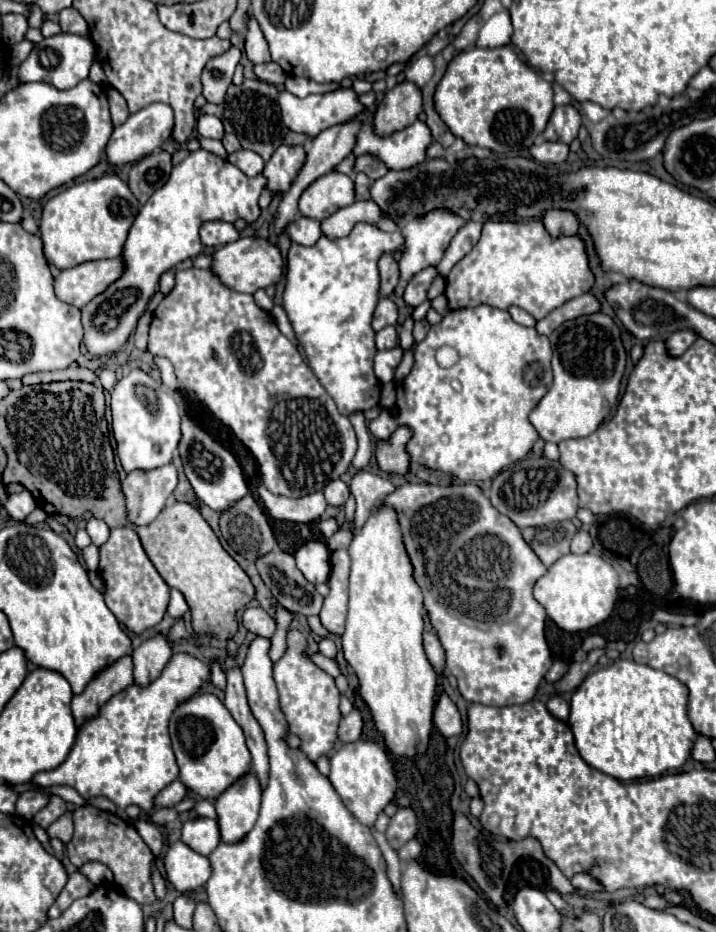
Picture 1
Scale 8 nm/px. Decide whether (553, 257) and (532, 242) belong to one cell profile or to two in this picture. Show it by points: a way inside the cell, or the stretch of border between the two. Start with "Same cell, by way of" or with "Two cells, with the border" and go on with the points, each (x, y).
Same cell, by way of (545, 247)

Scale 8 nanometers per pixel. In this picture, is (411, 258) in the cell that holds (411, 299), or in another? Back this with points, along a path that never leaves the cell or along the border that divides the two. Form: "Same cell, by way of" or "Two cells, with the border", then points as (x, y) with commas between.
Two cells, with the border (403, 297), (404, 291), (410, 279), (414, 278), (414, 275), (428, 267), (436, 268)

